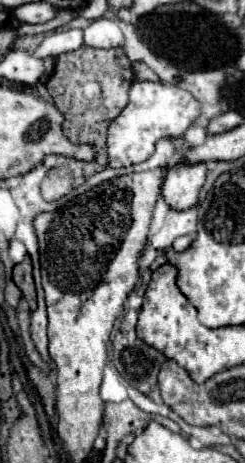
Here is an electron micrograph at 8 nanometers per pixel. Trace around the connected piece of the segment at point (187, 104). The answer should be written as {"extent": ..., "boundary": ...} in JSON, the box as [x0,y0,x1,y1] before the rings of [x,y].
{"extent":[107,82,201,168],"boundary":[[[133,82],[129,92],[129,104],[111,122],[107,132],[107,158],[109,168],[133,166],[147,160],[155,152],[155,144],[161,138],[179,138],[199,118],[201,104],[187,90],[175,84],[161,82]]]}

